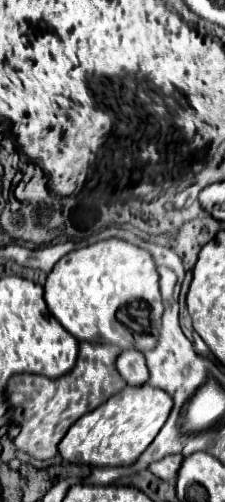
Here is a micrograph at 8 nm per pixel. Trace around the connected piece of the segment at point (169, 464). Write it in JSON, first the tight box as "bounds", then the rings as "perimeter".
{"bounds":[148,454,182,480],"perimeter":[[[172,454],[172,456],[166,456],[158,462],[152,462],[148,468],[154,476],[162,478],[162,480],[174,480],[176,478],[176,472],[180,468],[180,462],[182,462],[182,456],[180,454]]]}

